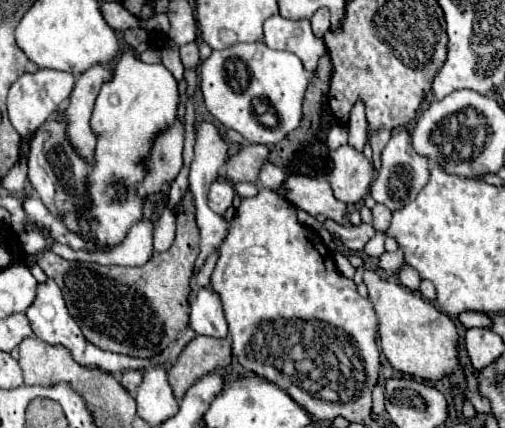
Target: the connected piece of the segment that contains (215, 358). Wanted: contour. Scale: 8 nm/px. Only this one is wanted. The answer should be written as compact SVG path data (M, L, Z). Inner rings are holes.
M195 336L179 354L177 362L169 370L169 384L177 400L205 374L219 366L231 364L231 342L229 338Z

